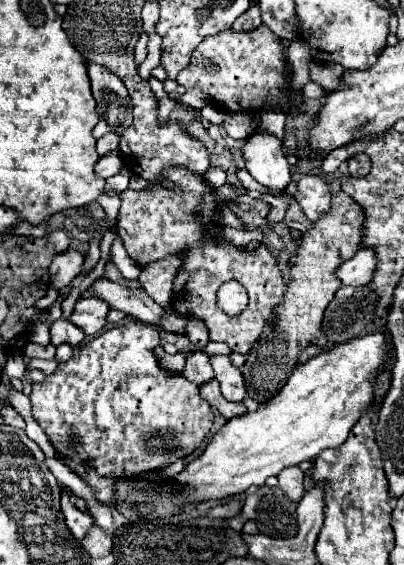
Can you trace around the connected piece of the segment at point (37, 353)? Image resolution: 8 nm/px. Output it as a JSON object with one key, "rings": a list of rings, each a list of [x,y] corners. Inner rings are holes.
{"rings":[[[28,342],[24,346],[24,356],[28,356],[28,358],[46,358],[46,360],[50,360],[50,358],[54,358],[54,352],[56,352],[56,346],[52,346],[52,344],[40,346],[40,344]]]}

